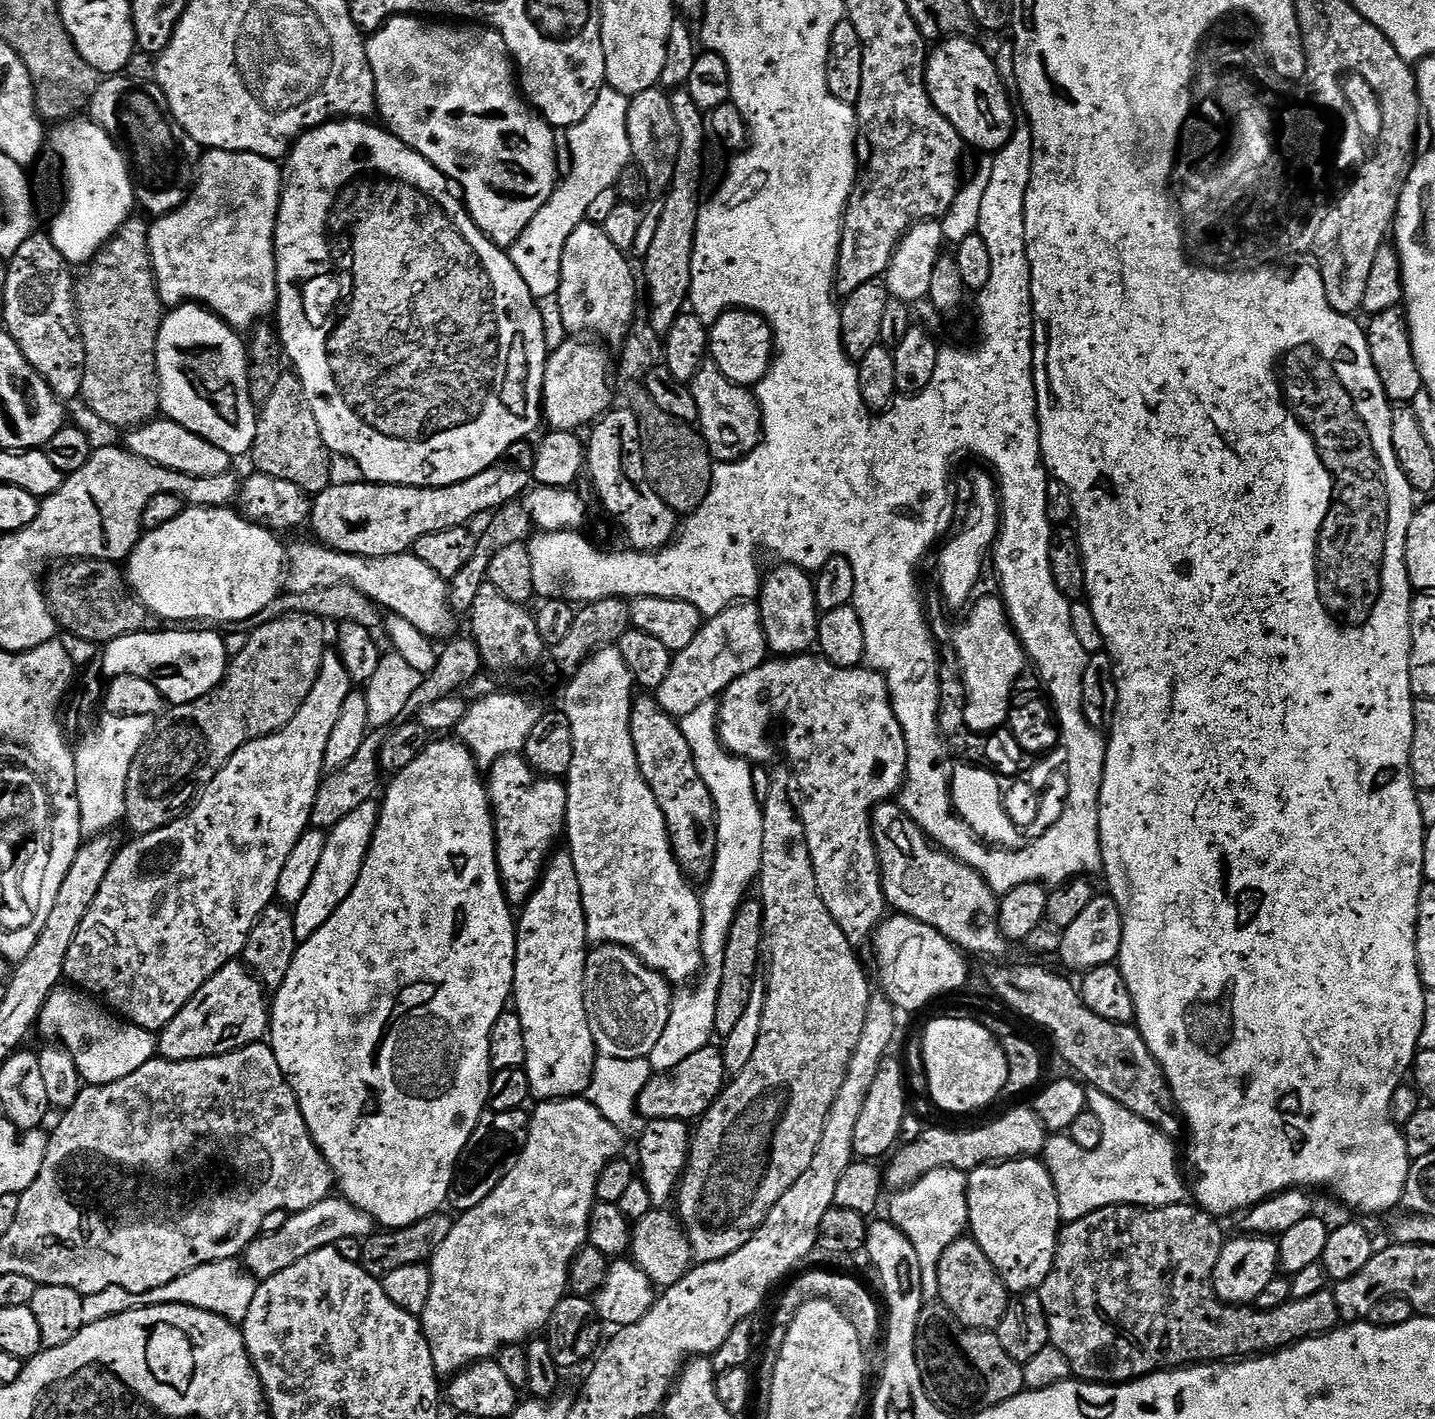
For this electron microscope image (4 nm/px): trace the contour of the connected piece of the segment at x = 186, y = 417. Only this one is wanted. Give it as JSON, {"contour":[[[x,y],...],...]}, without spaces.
{"contour":[[[186,303],[171,309],[160,324],[156,343],[157,380],[160,383],[160,407],[163,415],[186,430],[229,453],[232,458],[247,457],[257,436],[258,406],[250,398],[247,345],[235,329],[203,305]]]}

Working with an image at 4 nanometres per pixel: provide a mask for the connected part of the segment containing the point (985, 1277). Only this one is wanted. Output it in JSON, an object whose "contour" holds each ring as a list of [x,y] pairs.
{"contour":[[[963,1236],[951,1243],[936,1265],[936,1271],[938,1292],[961,1327],[968,1331],[993,1331],[1000,1324],[1012,1294],[975,1239]]]}

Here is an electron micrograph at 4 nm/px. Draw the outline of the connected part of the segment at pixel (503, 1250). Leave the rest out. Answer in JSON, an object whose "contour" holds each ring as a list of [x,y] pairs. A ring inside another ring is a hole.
{"contour":[[[569,1098],[567,1100],[545,1100],[535,1105],[536,1109],[531,1109],[530,1112],[530,1123],[528,1126],[528,1141],[526,1146],[522,1150],[522,1154],[518,1158],[518,1162],[514,1162],[514,1166],[509,1168],[507,1172],[498,1183],[496,1183],[496,1189],[486,1197],[478,1206],[474,1206],[474,1210],[469,1212],[459,1213],[458,1219],[453,1223],[450,1234],[446,1234],[446,1238],[442,1242],[442,1246],[438,1246],[438,1250],[432,1255],[430,1261],[430,1267],[432,1269],[432,1285],[430,1286],[430,1302],[426,1302],[426,1310],[422,1317],[422,1327],[424,1330],[424,1338],[426,1341],[426,1348],[430,1355],[434,1358],[434,1366],[436,1367],[437,1373],[441,1377],[451,1378],[458,1372],[464,1371],[465,1368],[469,1368],[471,1364],[476,1364],[479,1360],[490,1360],[499,1354],[508,1345],[523,1345],[529,1338],[535,1337],[537,1334],[543,1333],[548,1327],[550,1318],[554,1314],[554,1310],[558,1306],[558,1302],[562,1302],[562,1298],[569,1295],[570,1288],[568,1288],[568,1276],[573,1275],[572,1263],[574,1263],[576,1256],[585,1248],[588,1244],[588,1223],[590,1222],[590,1214],[592,1213],[593,1204],[597,1203],[596,1198],[596,1183],[598,1182],[598,1174],[602,1174],[602,1170],[606,1167],[611,1160],[617,1159],[621,1155],[620,1152],[624,1148],[624,1136],[615,1128],[614,1125],[608,1121],[609,1117],[605,1113],[601,1112],[599,1107],[595,1103],[591,1104],[588,1098]]]}

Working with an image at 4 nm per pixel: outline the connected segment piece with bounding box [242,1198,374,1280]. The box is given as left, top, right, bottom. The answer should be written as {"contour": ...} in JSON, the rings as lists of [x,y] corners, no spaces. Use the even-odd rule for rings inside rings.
{"contour":[[[343,1198],[323,1200],[304,1212],[289,1215],[285,1220],[288,1221],[277,1232],[272,1232],[269,1236],[261,1235],[253,1240],[243,1253],[242,1260],[248,1271],[260,1280],[286,1270],[286,1266],[294,1266],[294,1262],[314,1254],[314,1250],[339,1245],[339,1240],[359,1241],[371,1236],[374,1231],[372,1217],[367,1216],[365,1212],[359,1212],[350,1201]]]}

